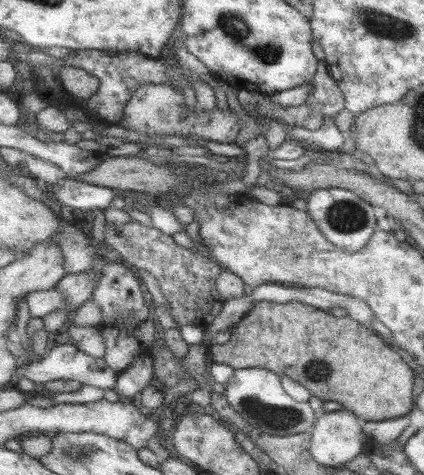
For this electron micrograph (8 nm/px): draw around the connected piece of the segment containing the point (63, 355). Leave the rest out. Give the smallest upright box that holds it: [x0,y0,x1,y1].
[17,343,120,391]

